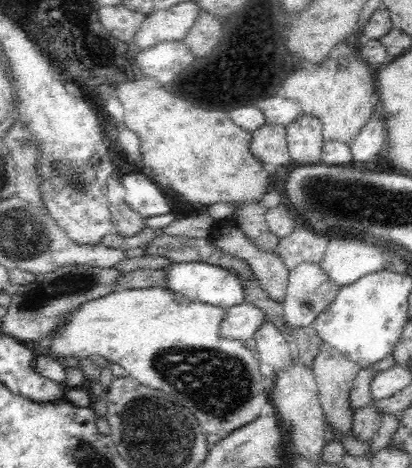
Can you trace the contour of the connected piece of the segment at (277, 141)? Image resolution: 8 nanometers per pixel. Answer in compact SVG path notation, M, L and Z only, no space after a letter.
M267 125L251 132L251 154L272 170L278 166L290 166L291 154L287 147L285 126Z

